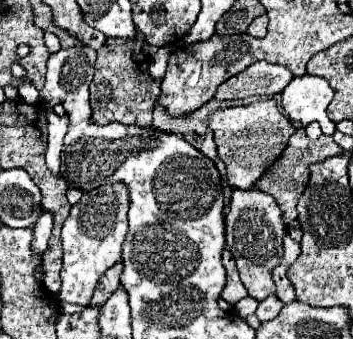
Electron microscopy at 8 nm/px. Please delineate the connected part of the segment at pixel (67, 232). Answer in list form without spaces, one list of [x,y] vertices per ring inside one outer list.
[[[122,183],[92,189],[86,195],[82,195],[82,199],[70,209],[70,215],[62,227],[64,267],[62,267],[62,291],[58,295],[62,301],[86,307],[102,273],[122,259],[122,243],[128,233],[126,213],[128,213],[128,189]]]

